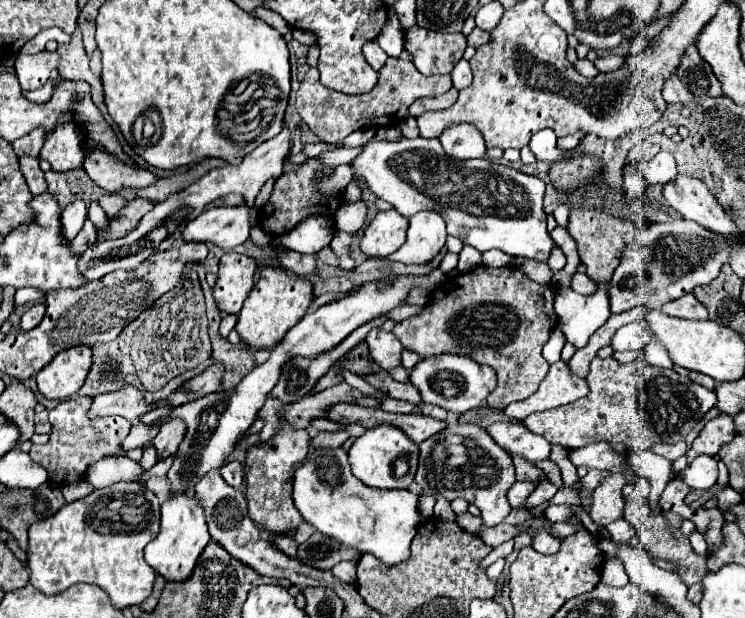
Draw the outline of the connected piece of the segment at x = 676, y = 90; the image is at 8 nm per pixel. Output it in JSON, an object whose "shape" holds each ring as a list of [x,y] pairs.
{"shape":[[[678,77],[668,79],[668,83],[664,85],[664,99],[668,103],[678,103],[678,105],[690,105],[696,101],[696,97],[688,91],[688,87]]]}

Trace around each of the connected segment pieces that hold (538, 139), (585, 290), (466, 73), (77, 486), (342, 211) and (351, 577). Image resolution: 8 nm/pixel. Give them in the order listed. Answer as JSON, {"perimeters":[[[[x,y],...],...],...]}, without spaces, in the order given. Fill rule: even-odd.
{"perimeters":[[[[542,129],[538,131],[528,147],[532,149],[532,153],[536,155],[538,161],[558,161],[558,159],[564,159],[570,155],[570,151],[558,151],[556,149],[556,133],[552,129]]],[[[576,272],[571,279],[571,288],[582,295],[590,296],[593,295],[597,286],[593,281],[590,281],[588,276],[584,273]]],[[[460,59],[452,71],[452,81],[454,81],[454,87],[456,89],[466,89],[468,85],[472,85],[472,71],[470,71],[470,65],[466,63],[466,59]]],[[[82,479],[84,483],[70,483],[70,485],[62,485],[62,493],[64,493],[64,499],[66,499],[66,503],[72,503],[72,501],[76,501],[76,499],[80,499],[80,497],[86,497],[88,493],[92,493],[94,491],[94,487],[86,481],[86,479]]],[[[362,201],[356,203],[342,203],[336,211],[336,227],[340,231],[348,231],[354,233],[362,227],[366,217],[366,205]]],[[[343,561],[335,565],[332,574],[345,583],[354,583],[356,581],[357,563],[355,561]]]]}

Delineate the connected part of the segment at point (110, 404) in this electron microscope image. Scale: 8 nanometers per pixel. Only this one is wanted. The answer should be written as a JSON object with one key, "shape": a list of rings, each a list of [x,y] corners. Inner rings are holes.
{"shape":[[[126,385],[118,391],[96,395],[94,403],[92,403],[90,419],[104,417],[104,415],[122,415],[130,423],[134,423],[138,417],[146,415],[148,411],[152,411],[156,407],[172,407],[172,403],[170,403],[170,399],[160,399],[160,401],[154,401],[154,403],[146,403],[144,395],[138,387]]]}

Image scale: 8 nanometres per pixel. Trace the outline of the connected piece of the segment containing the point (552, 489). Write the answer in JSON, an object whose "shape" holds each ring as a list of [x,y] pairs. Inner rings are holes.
{"shape":[[[542,481],[542,483],[534,489],[534,493],[528,495],[528,499],[526,499],[526,507],[536,507],[536,505],[540,505],[540,503],[552,499],[556,491],[558,491],[558,487],[556,487],[554,483],[550,483],[550,481]]]}

